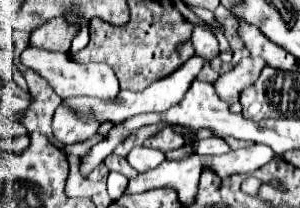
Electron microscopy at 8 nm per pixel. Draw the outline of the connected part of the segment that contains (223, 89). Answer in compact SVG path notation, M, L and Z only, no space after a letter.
M253 56L243 58L233 70L229 70L217 78L217 82L215 82L217 96L227 104L237 102L239 92L243 92L243 88L251 86L259 78L259 72L263 66L265 66L265 62L259 58L253 58Z

